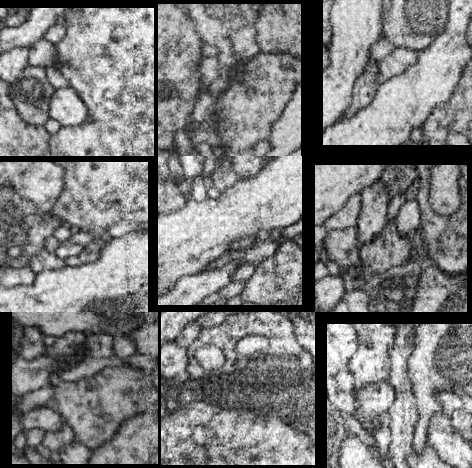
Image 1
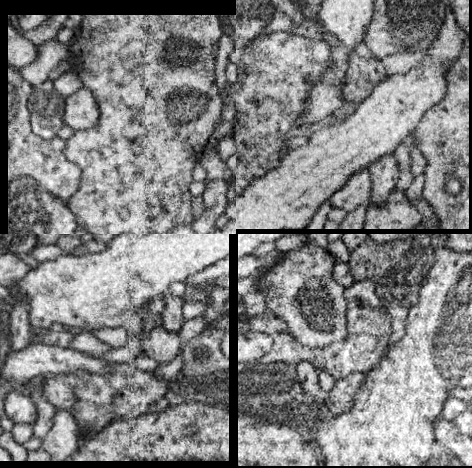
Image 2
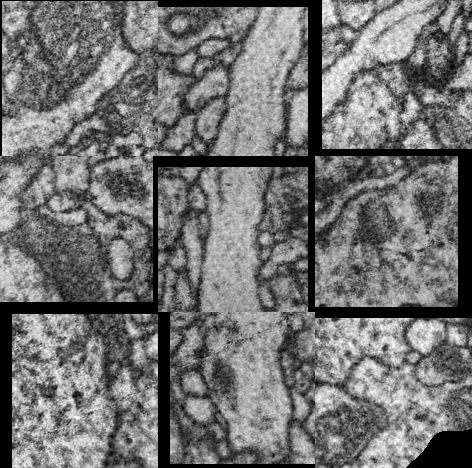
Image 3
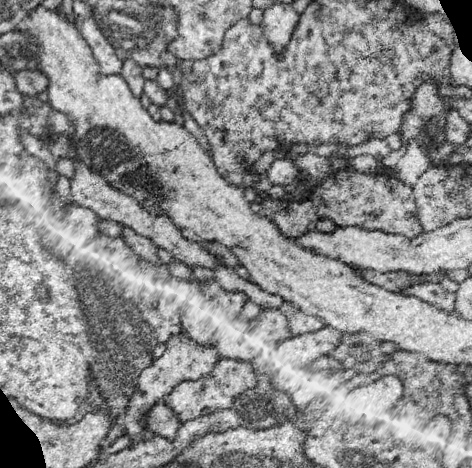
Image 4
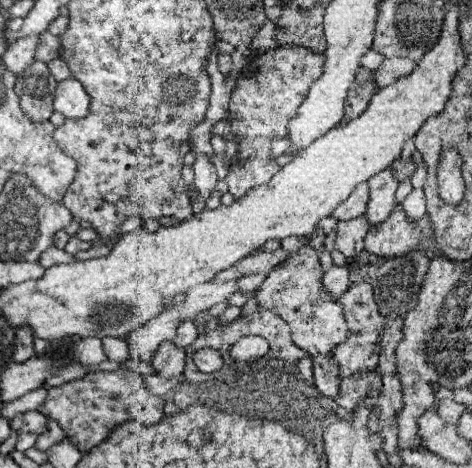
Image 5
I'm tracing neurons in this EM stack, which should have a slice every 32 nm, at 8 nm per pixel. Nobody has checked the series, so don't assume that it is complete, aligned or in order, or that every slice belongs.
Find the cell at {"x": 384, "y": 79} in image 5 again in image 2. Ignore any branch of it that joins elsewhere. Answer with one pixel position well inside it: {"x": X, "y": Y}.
{"x": 401, "y": 62}

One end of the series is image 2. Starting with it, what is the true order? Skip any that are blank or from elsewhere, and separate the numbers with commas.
2, 3, 5, 1, 4

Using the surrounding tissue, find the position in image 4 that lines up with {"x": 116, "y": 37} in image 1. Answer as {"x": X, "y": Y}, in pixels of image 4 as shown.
{"x": 364, "y": 37}

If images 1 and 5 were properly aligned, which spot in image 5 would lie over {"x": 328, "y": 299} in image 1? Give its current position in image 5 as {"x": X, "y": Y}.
{"x": 333, "y": 291}

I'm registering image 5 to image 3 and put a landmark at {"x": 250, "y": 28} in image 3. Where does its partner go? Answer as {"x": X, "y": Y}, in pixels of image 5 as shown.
{"x": 421, "y": 127}

